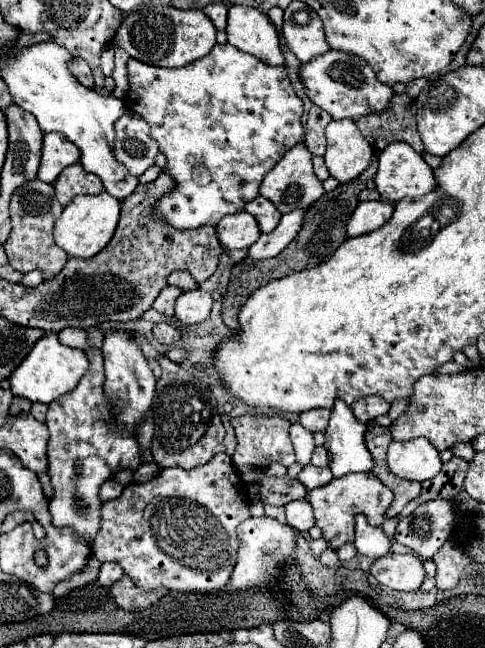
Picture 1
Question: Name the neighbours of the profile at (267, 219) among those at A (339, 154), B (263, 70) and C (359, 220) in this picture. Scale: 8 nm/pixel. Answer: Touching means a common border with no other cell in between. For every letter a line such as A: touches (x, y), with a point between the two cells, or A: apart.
A: apart
B: touches (250, 200)
C: apart

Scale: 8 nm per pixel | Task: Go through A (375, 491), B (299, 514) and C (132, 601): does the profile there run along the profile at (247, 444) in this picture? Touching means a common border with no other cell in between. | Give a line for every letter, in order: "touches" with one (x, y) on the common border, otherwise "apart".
A: apart
B: apart
C: apart

